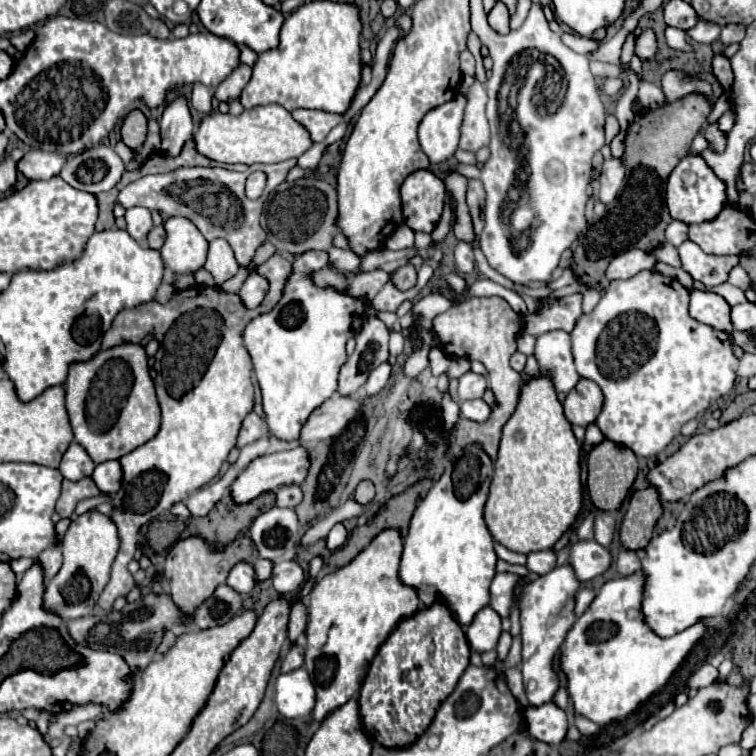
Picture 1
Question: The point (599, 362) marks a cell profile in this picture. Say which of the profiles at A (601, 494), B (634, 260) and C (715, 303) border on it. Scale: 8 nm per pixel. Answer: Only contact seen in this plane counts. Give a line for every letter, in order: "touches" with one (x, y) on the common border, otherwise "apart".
A: touches (623, 446)
B: touches (631, 276)
C: touches (703, 322)

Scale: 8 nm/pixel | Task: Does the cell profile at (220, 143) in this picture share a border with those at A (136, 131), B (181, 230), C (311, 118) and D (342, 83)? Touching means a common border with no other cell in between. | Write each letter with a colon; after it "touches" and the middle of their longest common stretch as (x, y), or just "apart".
A: apart
B: apart
C: touches (304, 125)
D: touches (268, 104)

